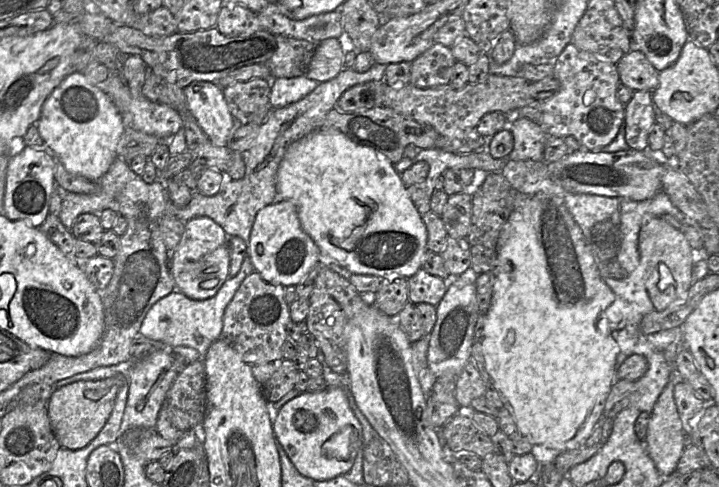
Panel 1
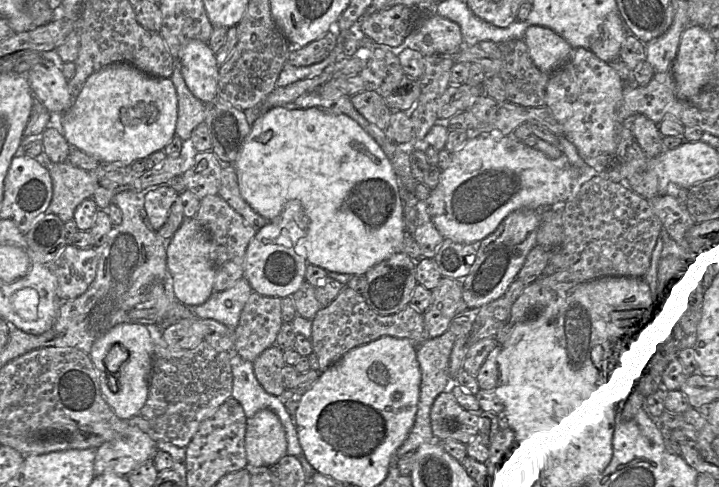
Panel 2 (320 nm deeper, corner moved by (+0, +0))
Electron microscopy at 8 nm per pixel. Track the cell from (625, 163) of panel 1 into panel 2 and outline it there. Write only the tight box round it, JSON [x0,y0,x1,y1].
[425,130,580,243]

